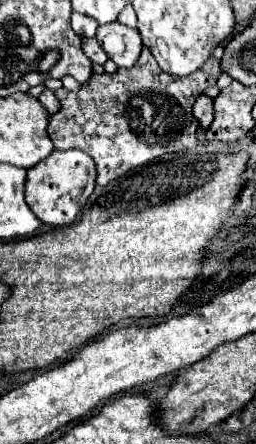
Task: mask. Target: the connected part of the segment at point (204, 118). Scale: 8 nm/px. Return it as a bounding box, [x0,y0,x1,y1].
[193,95,213,127]

